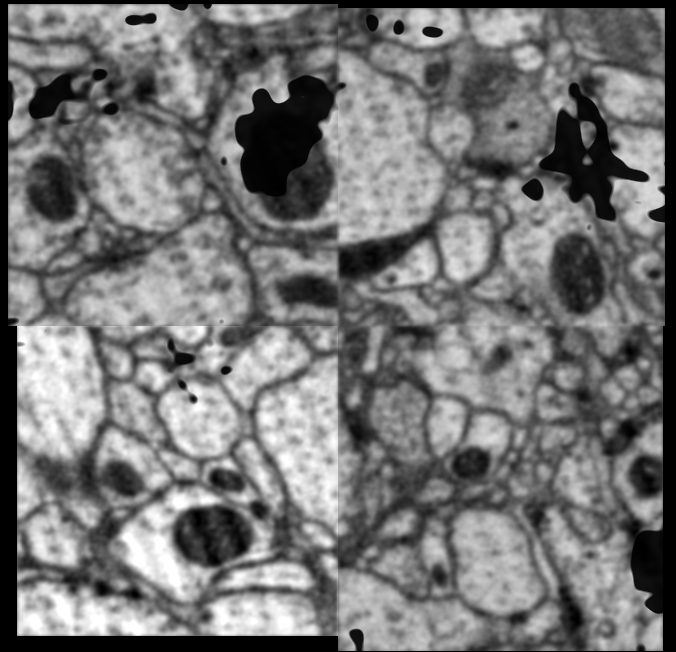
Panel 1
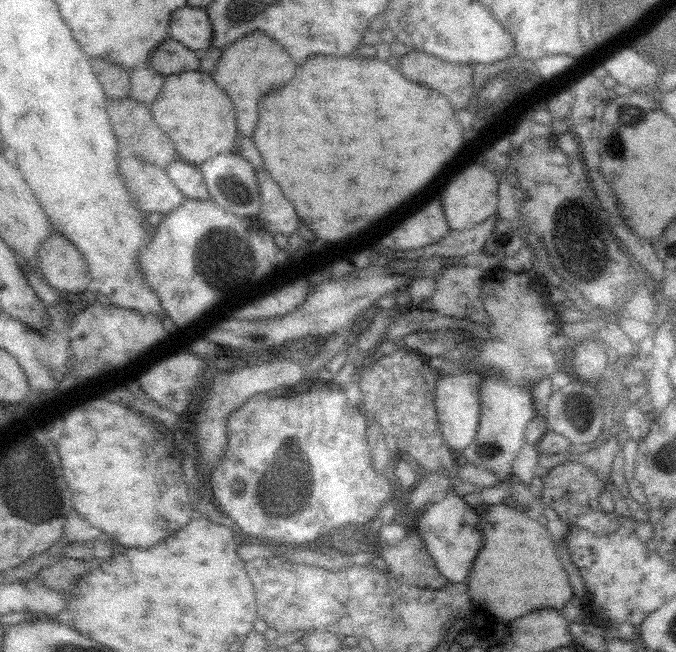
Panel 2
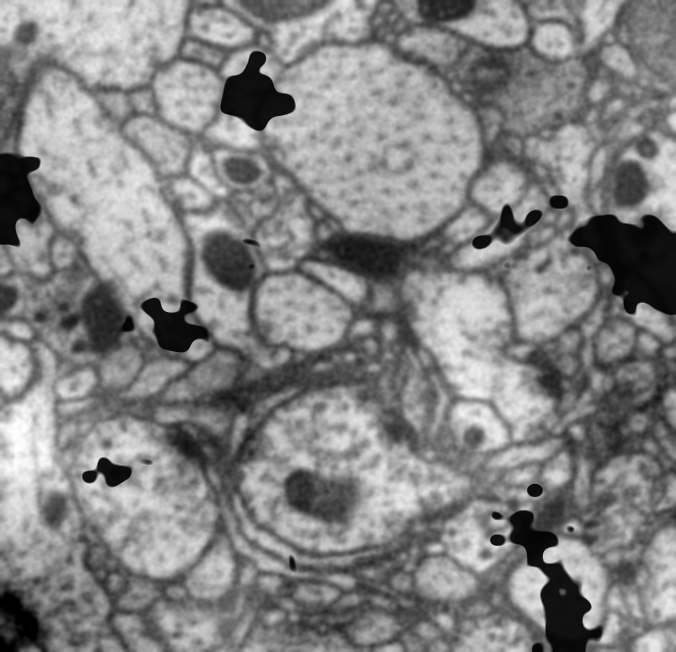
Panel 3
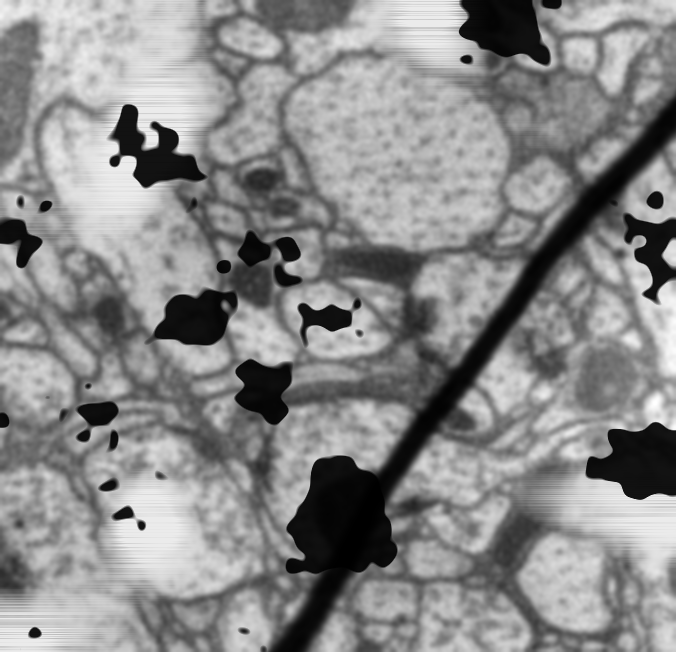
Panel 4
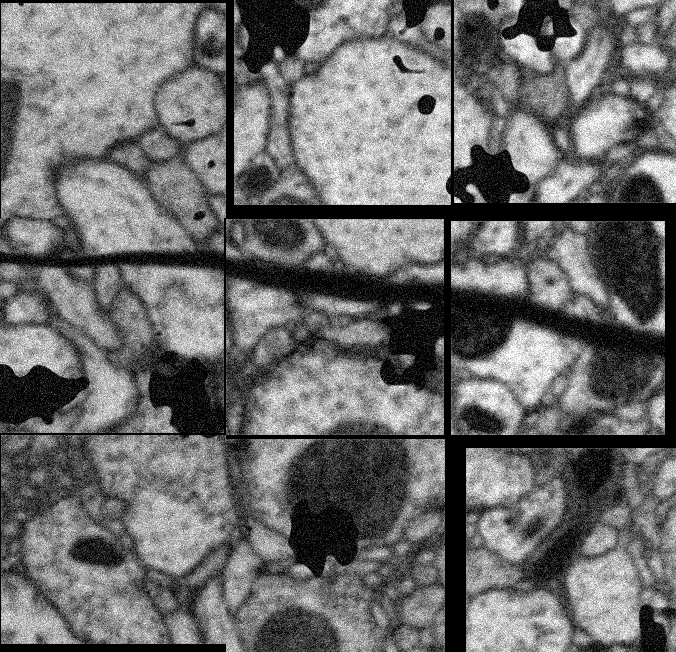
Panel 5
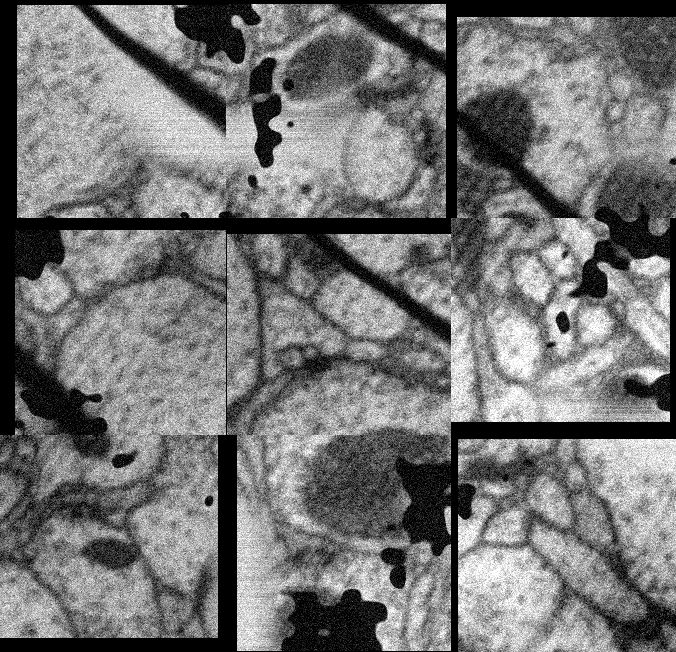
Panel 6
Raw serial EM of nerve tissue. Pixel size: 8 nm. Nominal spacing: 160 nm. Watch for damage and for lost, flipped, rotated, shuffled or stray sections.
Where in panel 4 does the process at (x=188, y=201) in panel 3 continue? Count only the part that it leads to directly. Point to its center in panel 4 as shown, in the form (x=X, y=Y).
(x=223, y=219)

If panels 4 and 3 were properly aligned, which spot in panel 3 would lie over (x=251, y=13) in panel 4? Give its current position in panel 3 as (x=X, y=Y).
(x=241, y=6)

